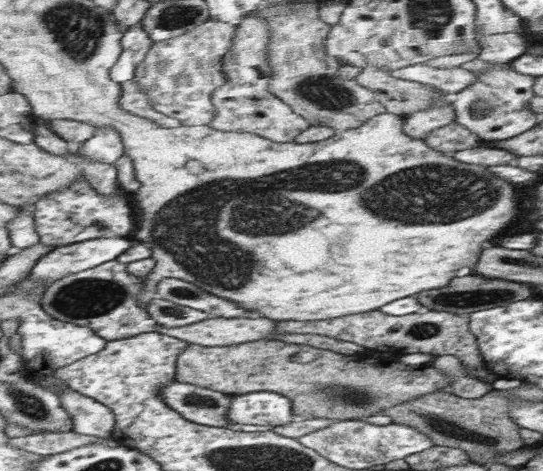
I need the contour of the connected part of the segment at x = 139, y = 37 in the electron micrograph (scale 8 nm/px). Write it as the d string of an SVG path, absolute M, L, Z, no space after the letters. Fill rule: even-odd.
M142 23L130 26L124 31L122 39L124 51L117 64L109 70L109 78L121 84L135 79L137 68L147 58L155 43Z

